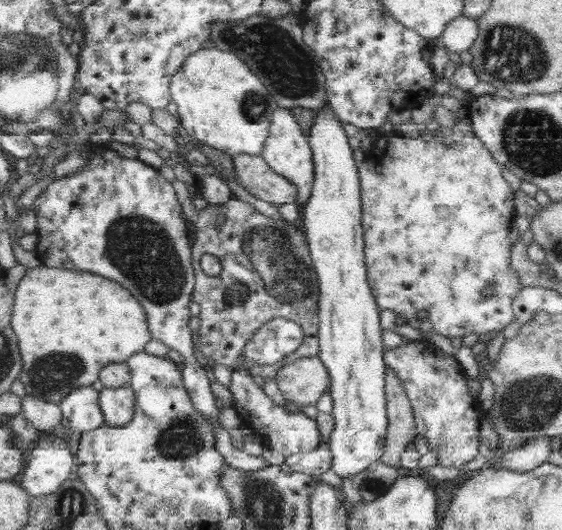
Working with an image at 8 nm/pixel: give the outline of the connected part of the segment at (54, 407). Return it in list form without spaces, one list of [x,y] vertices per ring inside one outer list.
[[[26,394],[22,399],[20,413],[23,413],[38,431],[44,433],[53,432],[51,428],[59,426],[63,417],[61,407],[57,404],[31,394]]]

